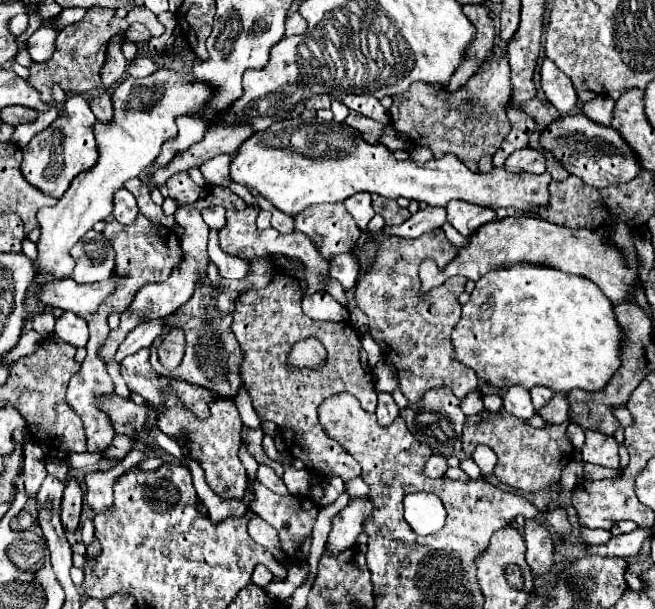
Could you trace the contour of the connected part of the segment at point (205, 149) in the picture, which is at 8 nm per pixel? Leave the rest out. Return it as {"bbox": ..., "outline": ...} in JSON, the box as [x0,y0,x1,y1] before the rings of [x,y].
{"bbox":[141,125,255,187],"outline":[[[217,125],[211,127],[209,133],[205,135],[205,141],[189,147],[189,151],[179,153],[179,157],[175,157],[171,161],[171,165],[167,165],[165,169],[159,169],[157,173],[151,175],[143,175],[141,181],[147,181],[147,187],[161,187],[167,177],[171,177],[173,173],[181,173],[187,171],[191,167],[199,167],[203,161],[213,159],[219,153],[237,153],[237,149],[243,145],[243,141],[247,141],[251,135],[255,133],[255,129],[251,125]]]}

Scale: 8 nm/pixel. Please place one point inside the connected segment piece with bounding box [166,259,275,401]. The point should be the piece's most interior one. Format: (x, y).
(212, 358)

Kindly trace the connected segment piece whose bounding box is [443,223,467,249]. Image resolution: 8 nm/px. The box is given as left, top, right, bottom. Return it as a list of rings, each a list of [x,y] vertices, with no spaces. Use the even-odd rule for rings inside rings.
[[[445,223],[445,225],[443,225],[443,231],[445,231],[447,239],[449,239],[457,249],[461,249],[461,247],[465,247],[465,245],[467,245],[467,239],[465,239],[461,233],[457,233],[449,223]]]

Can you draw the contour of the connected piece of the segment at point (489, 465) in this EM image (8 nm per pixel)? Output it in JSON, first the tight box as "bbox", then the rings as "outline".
{"bbox":[473,445,497,477],"outline":[[[479,445],[479,447],[475,449],[475,453],[473,453],[473,461],[479,465],[481,475],[487,477],[487,475],[493,473],[493,467],[495,467],[495,463],[497,463],[497,455],[493,453],[491,447]]]}

